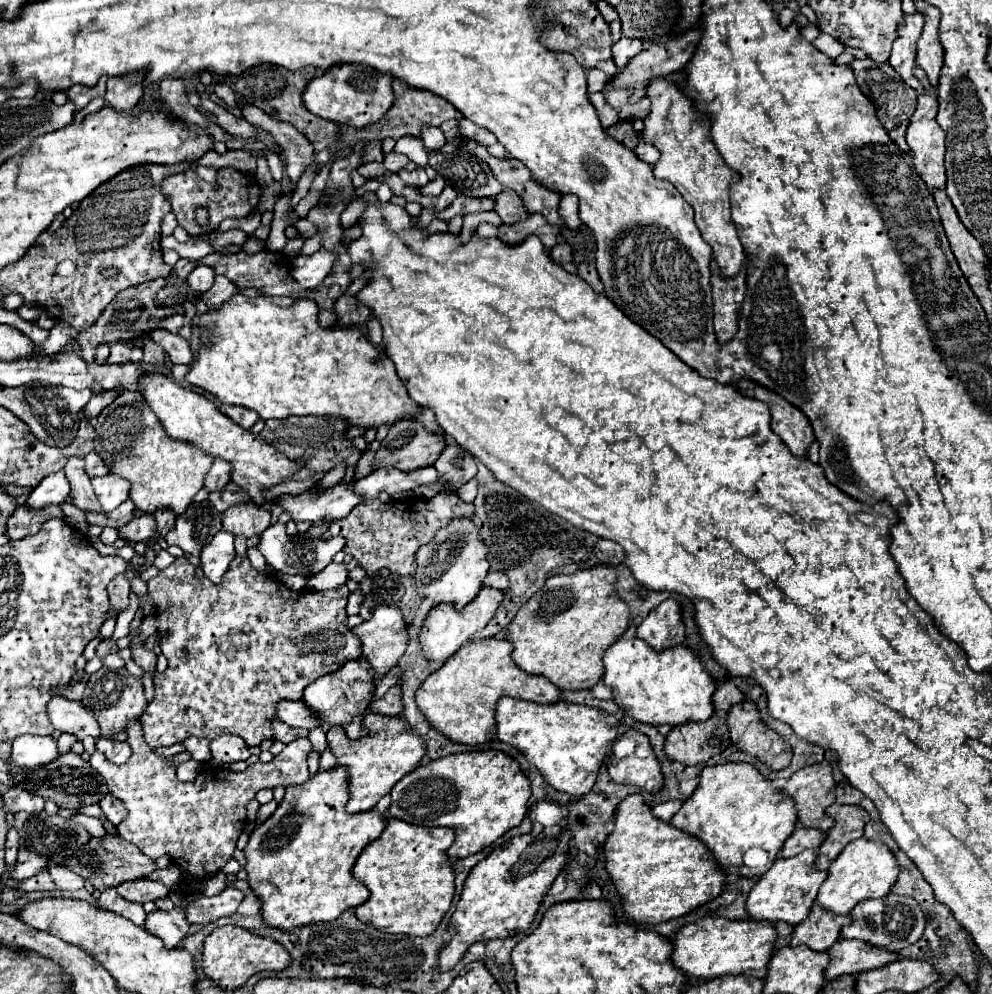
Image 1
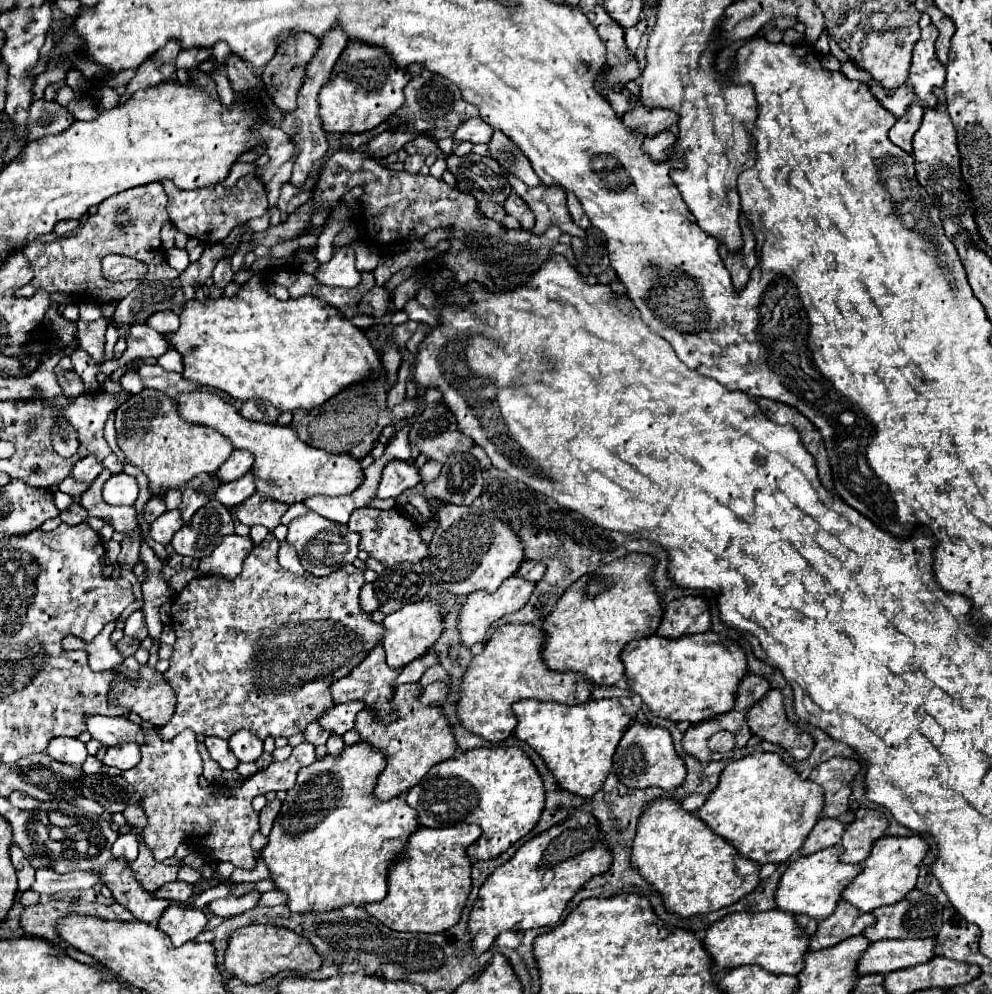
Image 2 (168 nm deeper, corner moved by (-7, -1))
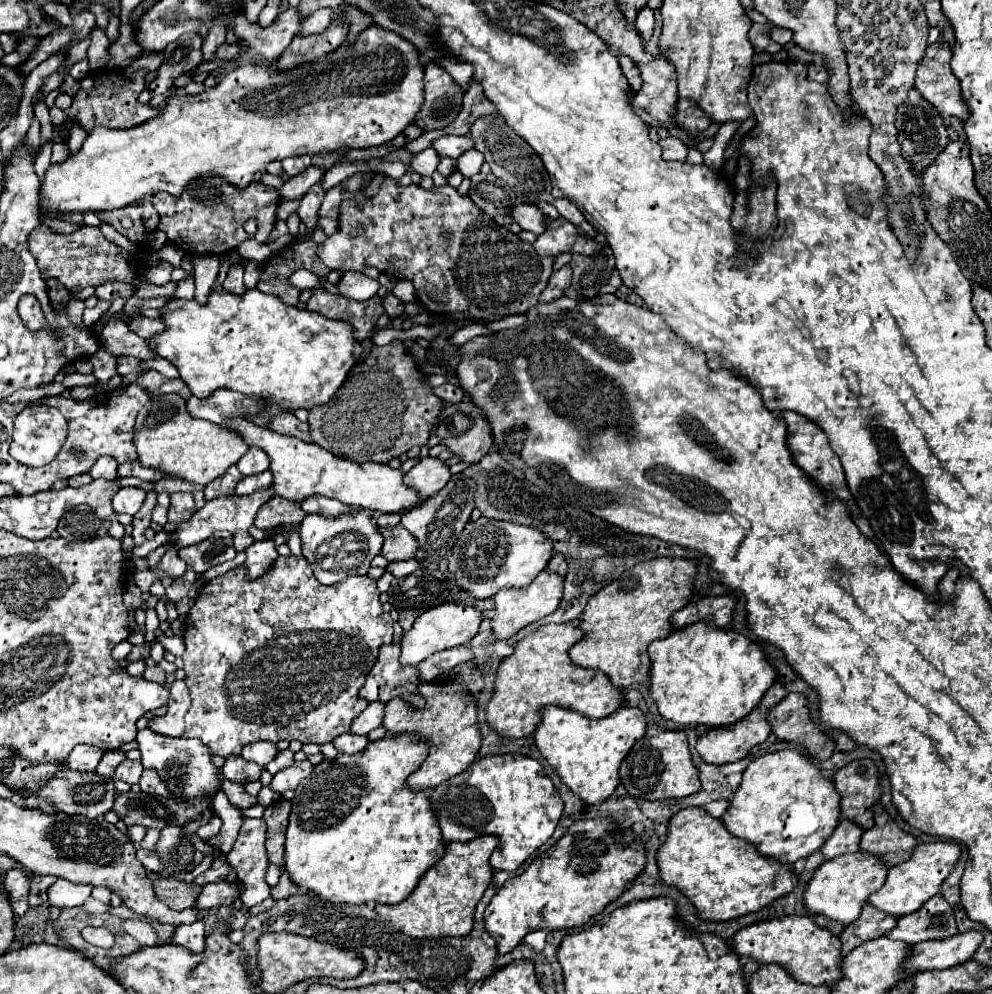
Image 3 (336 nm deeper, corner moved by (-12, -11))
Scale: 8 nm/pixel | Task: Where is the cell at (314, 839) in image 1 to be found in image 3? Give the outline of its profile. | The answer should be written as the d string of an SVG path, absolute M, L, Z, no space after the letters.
M398 736L394 740L382 738L378 742L370 742L362 752L356 752L356 754L340 754L334 760L324 758L324 762L314 766L312 776L308 776L308 780L304 780L296 788L294 798L292 798L292 812L290 812L290 822L288 822L288 830L286 830L286 850L284 850L284 872L290 876L290 880L298 888L304 888L314 898L318 898L322 902L332 902L332 904L366 904L366 902L396 904L396 902L402 902L416 888L420 878L440 860L440 856L442 856L440 850L444 852L444 838L440 834L440 826L428 804L428 796L424 792L412 792L412 790L404 788L408 774L412 774L412 770L416 770L420 766L420 762L424 762L426 754L428 754L426 744L422 740L418 740L416 736Z

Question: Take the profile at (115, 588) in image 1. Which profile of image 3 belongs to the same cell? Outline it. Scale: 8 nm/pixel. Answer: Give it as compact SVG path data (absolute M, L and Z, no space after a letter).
M148 492L144 506L138 510L138 514L136 514L134 520L132 520L132 528L134 528L134 530L132 530L132 538L134 538L134 542L138 542L138 544L142 544L142 542L146 540L144 532L150 528L150 514L152 514L154 504L156 504L156 492Z

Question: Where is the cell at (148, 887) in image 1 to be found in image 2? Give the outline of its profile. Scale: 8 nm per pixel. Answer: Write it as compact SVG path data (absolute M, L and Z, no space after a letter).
M169 882L167 886L163 886L163 890L157 890L155 896L157 898L167 898L171 902L185 902L193 896L195 886L187 884L187 882Z

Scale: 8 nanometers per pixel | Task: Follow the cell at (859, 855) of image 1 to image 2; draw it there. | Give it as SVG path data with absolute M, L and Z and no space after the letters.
M883 836L879 842L875 842L871 850L871 858L867 862L861 862L863 872L847 886L843 892L843 900L849 900L853 906L857 906L863 912L871 912L875 908L895 904L907 896L917 884L919 876L919 864L929 852L929 844L921 836L907 836L907 838L893 838L893 836Z

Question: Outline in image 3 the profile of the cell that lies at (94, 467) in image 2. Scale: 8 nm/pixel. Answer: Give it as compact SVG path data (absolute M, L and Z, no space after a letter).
M102 456L96 460L96 464L90 468L90 476L92 478L104 478L104 480L116 480L116 468L118 468L118 462L114 458L108 458L108 456Z

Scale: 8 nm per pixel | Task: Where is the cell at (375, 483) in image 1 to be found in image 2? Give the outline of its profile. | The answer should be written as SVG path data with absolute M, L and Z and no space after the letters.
M427 462L423 468L421 468L421 474L423 474L423 484L427 484L427 482L431 482L431 480L435 480L437 476L439 476L439 472L441 472L441 464L439 462Z

